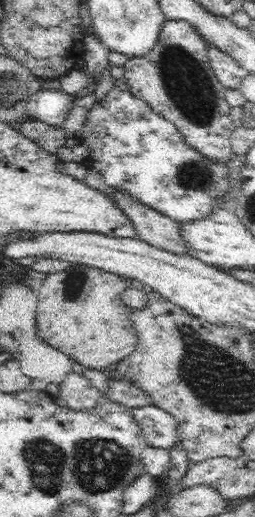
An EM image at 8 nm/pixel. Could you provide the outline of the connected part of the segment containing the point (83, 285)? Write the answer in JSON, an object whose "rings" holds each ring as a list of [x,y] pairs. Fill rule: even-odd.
{"rings":[[[72,263],[66,270],[49,274],[44,278],[38,294],[36,311],[36,331],[38,335],[60,352],[70,355],[75,362],[91,370],[109,371],[136,348],[137,332],[128,317],[129,306],[122,302],[123,293],[129,288],[129,282],[120,275],[103,271],[91,266]]]}

